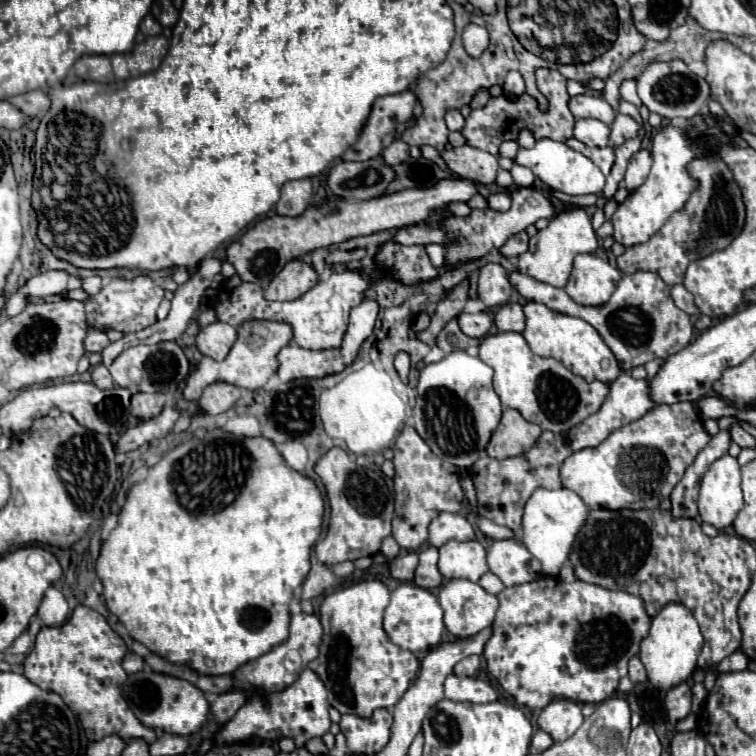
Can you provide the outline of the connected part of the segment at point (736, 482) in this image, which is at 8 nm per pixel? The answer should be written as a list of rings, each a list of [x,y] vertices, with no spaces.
[[[730,454],[718,458],[702,478],[698,510],[702,522],[722,530],[732,524],[736,514],[742,510],[740,490],[740,464]]]

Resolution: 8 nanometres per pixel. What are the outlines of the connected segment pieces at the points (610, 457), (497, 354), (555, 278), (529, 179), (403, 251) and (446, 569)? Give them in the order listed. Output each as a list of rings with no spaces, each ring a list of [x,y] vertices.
[[[678,402],[672,406],[654,406],[644,418],[630,422],[614,430],[602,444],[596,448],[584,448],[568,456],[560,468],[562,484],[574,490],[588,508],[606,508],[606,510],[640,510],[640,508],[658,508],[662,498],[668,498],[672,488],[684,476],[684,470],[694,462],[698,452],[710,442],[700,416],[696,414],[692,402]]]
[[[498,332],[486,336],[480,342],[478,356],[494,368],[494,390],[500,396],[502,406],[520,410],[528,422],[538,424],[542,430],[566,432],[574,428],[584,418],[598,412],[610,392],[610,384],[606,382],[586,382],[582,376],[576,376],[564,368],[562,362],[536,356],[518,332]]]
[[[572,208],[556,214],[544,230],[540,230],[534,238],[530,238],[528,252],[518,256],[518,270],[544,284],[562,288],[566,286],[574,256],[582,252],[594,252],[596,248],[598,248],[598,238],[596,238],[596,232],[592,230],[590,216],[582,208]]]
[[[514,164],[514,166],[510,168],[510,174],[512,174],[516,186],[532,186],[532,182],[534,182],[534,174],[532,174],[532,170],[526,168],[526,166]]]
[[[386,242],[378,252],[378,260],[390,266],[394,274],[406,284],[430,280],[436,276],[436,268],[430,264],[424,246],[400,246],[394,242]]]
[[[450,540],[440,548],[438,568],[446,580],[466,578],[478,582],[480,576],[488,572],[486,550],[478,540]]]

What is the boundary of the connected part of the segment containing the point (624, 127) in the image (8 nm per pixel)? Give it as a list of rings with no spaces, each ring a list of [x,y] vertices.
[[[616,114],[616,120],[612,122],[610,130],[612,130],[610,140],[614,142],[614,146],[620,146],[624,140],[628,140],[628,138],[634,138],[634,136],[636,136],[636,132],[638,132],[638,124],[636,124],[630,116]]]

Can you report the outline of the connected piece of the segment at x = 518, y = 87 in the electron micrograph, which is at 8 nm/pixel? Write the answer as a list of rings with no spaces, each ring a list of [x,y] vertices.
[[[508,72],[502,88],[504,88],[504,96],[514,100],[514,98],[524,94],[524,80],[522,80],[522,76],[518,72]]]

